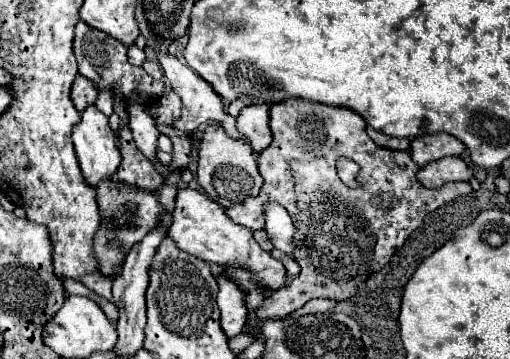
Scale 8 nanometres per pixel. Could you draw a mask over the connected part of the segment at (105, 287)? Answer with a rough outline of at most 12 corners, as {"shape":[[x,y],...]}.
{"shape":[[122,265],[112,277],[98,272],[83,276],[81,282],[114,304],[112,285]]}

